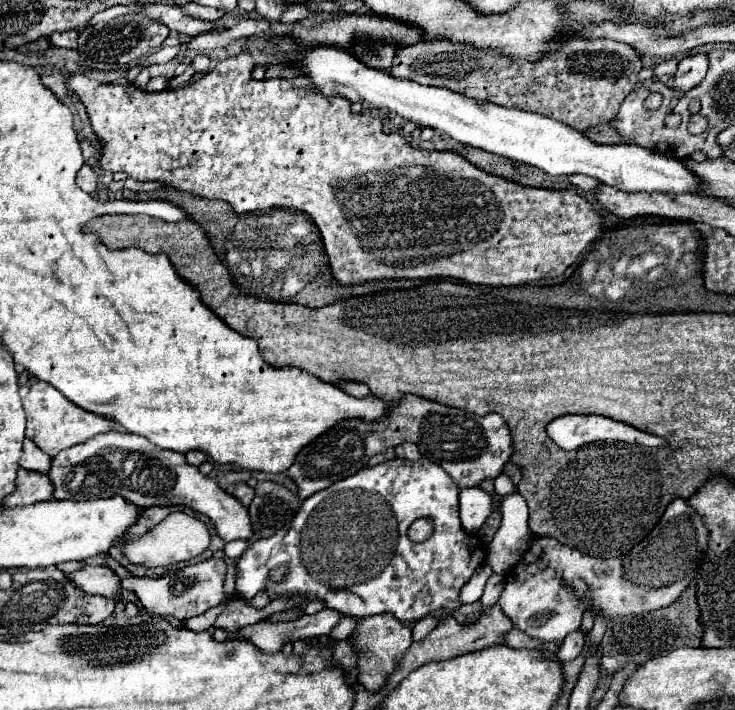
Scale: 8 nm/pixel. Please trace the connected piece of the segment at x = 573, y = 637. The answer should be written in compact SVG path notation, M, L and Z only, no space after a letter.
M577 630L567 635L567 643L563 643L557 653L561 661L573 661L575 657L579 656L583 649L583 634L582 631Z

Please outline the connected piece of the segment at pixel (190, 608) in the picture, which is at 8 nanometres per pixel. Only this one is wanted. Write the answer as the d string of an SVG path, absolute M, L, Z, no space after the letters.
M211 557L195 565L187 565L181 571L167 573L161 577L125 577L121 579L121 587L133 591L139 603L147 613L153 615L171 615L179 621L201 615L207 609L223 603L223 581L225 581L225 561Z

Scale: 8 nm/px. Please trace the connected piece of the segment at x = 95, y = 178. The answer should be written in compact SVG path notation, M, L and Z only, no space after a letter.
M83 165L79 175L77 175L77 185L87 191L87 193L93 193L97 187L99 187L99 175L95 173L95 169L91 169L89 165Z

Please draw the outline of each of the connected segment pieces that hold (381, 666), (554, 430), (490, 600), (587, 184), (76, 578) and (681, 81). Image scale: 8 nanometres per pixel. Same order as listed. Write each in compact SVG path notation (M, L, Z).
M383 613L381 617L357 619L357 627L353 629L351 639L355 643L357 653L357 679L369 691L377 691L381 685L387 683L387 677L393 673L393 667L403 657L407 647L413 643L409 625L397 621L395 617L389 617L389 613Z
M561 415L547 425L547 435L565 451L593 441L625 441L647 447L665 447L661 437L653 437L653 433L633 429L603 415Z
M491 575L487 585L485 585L485 591L483 591L483 597L479 599L481 603L481 613L487 609L487 607L493 607L499 597L501 597L501 589L505 589L505 577L503 575Z
M569 175L569 181L575 185L575 187L581 187L585 191L595 191L595 185L601 185L597 179L589 179L585 175Z
M83 565L81 569L65 575L85 593L103 595L113 601L119 599L119 577L105 565Z
M703 53L685 57L683 61L679 61L679 69L677 69L677 73L673 77L673 85L671 85L677 91L677 99L701 83L701 79L707 75L707 65L709 65L709 61L707 61L707 55L703 55Z

